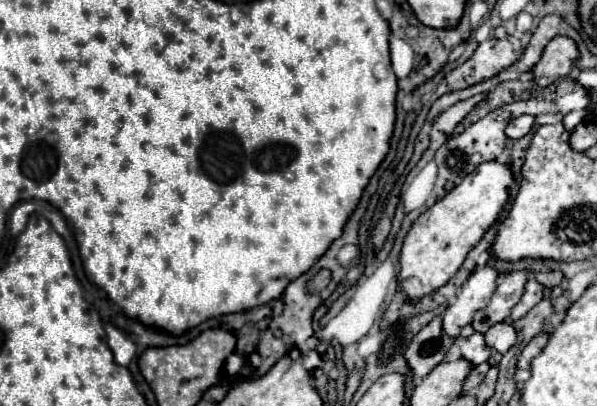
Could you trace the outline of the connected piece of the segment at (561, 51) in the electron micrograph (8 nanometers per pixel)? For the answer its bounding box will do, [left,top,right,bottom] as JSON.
[533,36,579,88]

